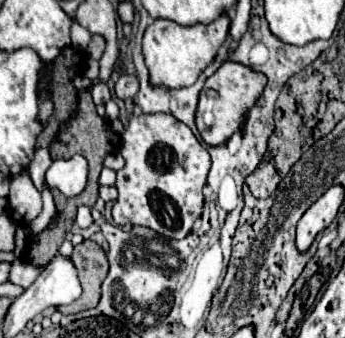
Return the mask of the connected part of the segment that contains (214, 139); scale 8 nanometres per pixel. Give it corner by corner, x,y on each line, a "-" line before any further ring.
223,63
215,75
211,75
205,83
205,89
199,97
197,107
197,129
205,143
209,145
221,145
227,143
227,139
241,127
245,113
255,105
259,95
263,93
267,79
263,73
255,73
253,69
239,65
239,63

